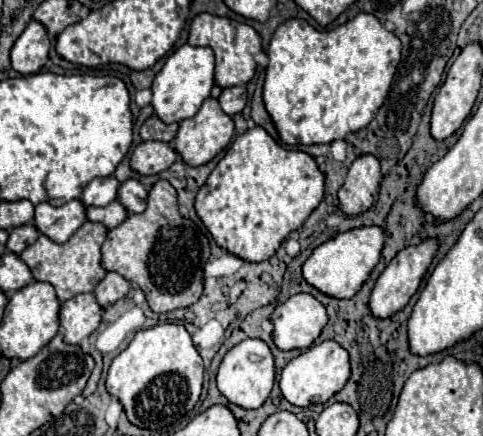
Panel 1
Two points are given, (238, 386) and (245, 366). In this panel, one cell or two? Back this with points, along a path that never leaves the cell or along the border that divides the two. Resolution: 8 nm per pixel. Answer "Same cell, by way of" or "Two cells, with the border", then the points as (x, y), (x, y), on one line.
Same cell, by way of (239, 385)

